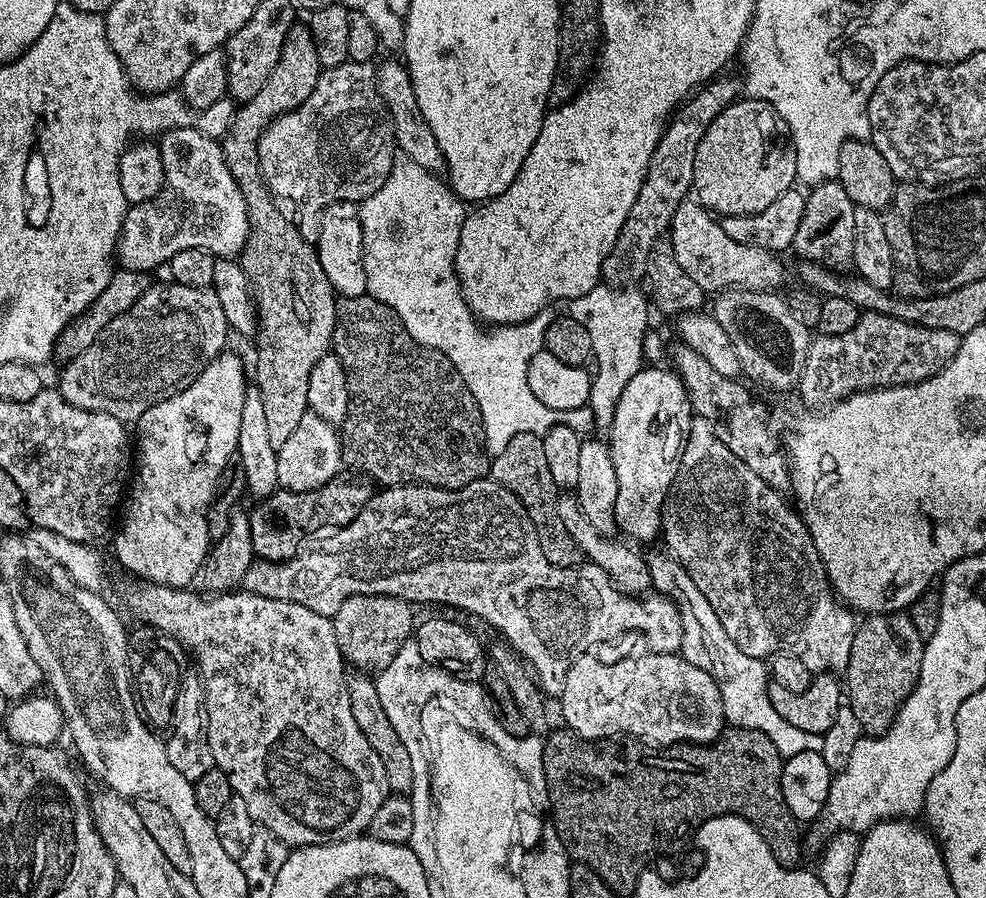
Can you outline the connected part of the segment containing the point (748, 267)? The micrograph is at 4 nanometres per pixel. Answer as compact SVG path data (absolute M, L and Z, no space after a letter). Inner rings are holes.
M692 198L682 201L672 216L670 243L682 270L686 270L706 294L719 294L729 288L771 292L779 289L784 280L784 264L777 253L734 241L723 230L721 221Z

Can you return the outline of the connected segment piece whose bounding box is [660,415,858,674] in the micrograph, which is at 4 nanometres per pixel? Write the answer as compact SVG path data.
M693 415L688 441L684 447L684 453L680 455L680 469L664 500L664 510L660 513L662 540L668 543L667 551L676 557L676 561L687 570L690 578L694 578L694 586L698 586L698 590L702 590L702 594L706 594L706 602L710 602L710 606L714 606L714 614L718 614L718 622L722 622L726 634L730 634L734 646L738 646L738 650L742 650L742 654L771 658L778 652L789 652L794 654L794 658L802 658L806 670L810 670L813 674L840 674L848 667L850 646L854 646L854 634L858 624L855 619L851 620L853 617L850 615L849 609L832 591L832 583L828 581L822 558L814 546L808 527L800 518L799 511L794 510L793 505L791 503L788 505L784 499L785 497L775 488L762 482L762 478L758 478L758 474L754 474L754 470L750 470L750 466L746 466L746 462L742 462L742 458L737 458L725 446L723 440L716 437L712 425L706 418Z

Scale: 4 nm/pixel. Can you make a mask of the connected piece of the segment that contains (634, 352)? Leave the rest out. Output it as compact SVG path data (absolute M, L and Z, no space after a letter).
M599 284L582 296L571 297L568 306L567 315L582 322L582 326L586 326L586 331L590 333L592 360L594 365L596 364L586 408L587 411L592 411L597 426L601 430L607 430L614 422L614 410L618 410L622 390L626 390L630 378L634 378L634 374L638 374L646 364L643 356L643 336L650 329L650 300L647 295L642 296L636 290L622 290Z

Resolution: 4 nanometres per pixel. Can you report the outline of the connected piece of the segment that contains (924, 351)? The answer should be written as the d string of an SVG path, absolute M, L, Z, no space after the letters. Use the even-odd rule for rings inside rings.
M864 312L858 318L858 326L847 334L833 336L817 335L808 345L806 366L802 370L802 378L798 385L798 393L808 406L831 406L837 400L845 400L856 392L866 392L870 388L886 388L898 384L917 384L928 380L942 371L952 361L954 354L958 354L961 333L950 330L938 330L911 324L899 320L896 316L887 316L877 312Z

